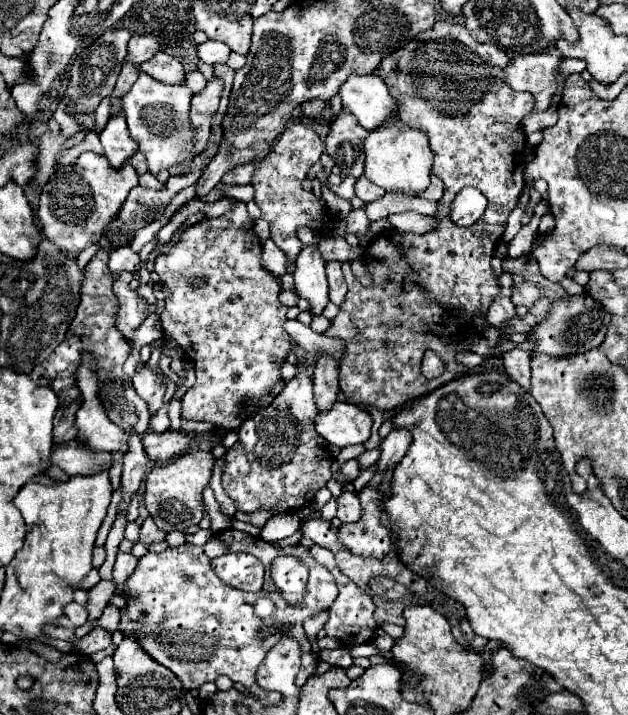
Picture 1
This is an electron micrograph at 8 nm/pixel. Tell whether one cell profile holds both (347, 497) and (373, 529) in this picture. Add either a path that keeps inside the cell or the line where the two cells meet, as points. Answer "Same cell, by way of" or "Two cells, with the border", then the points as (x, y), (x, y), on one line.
Two cells, with the border (343, 524), (356, 523), (356, 521), (359, 521), (362, 518), (363, 509), (361, 501), (358, 499), (357, 493)

